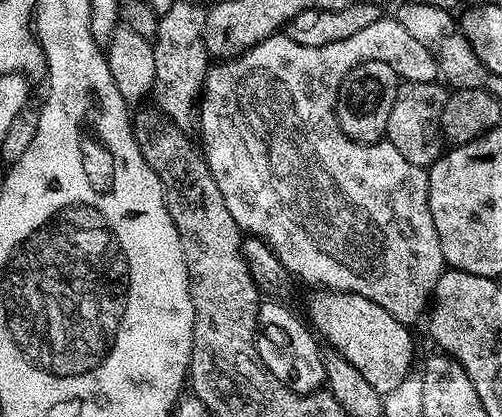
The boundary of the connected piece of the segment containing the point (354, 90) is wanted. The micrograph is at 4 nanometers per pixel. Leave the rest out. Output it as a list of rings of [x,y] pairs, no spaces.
[[[363,61],[347,73],[336,92],[335,107],[336,118],[344,134],[364,145],[385,140],[390,123],[390,110],[394,107],[394,99],[401,84],[401,77],[394,68],[381,61]]]

